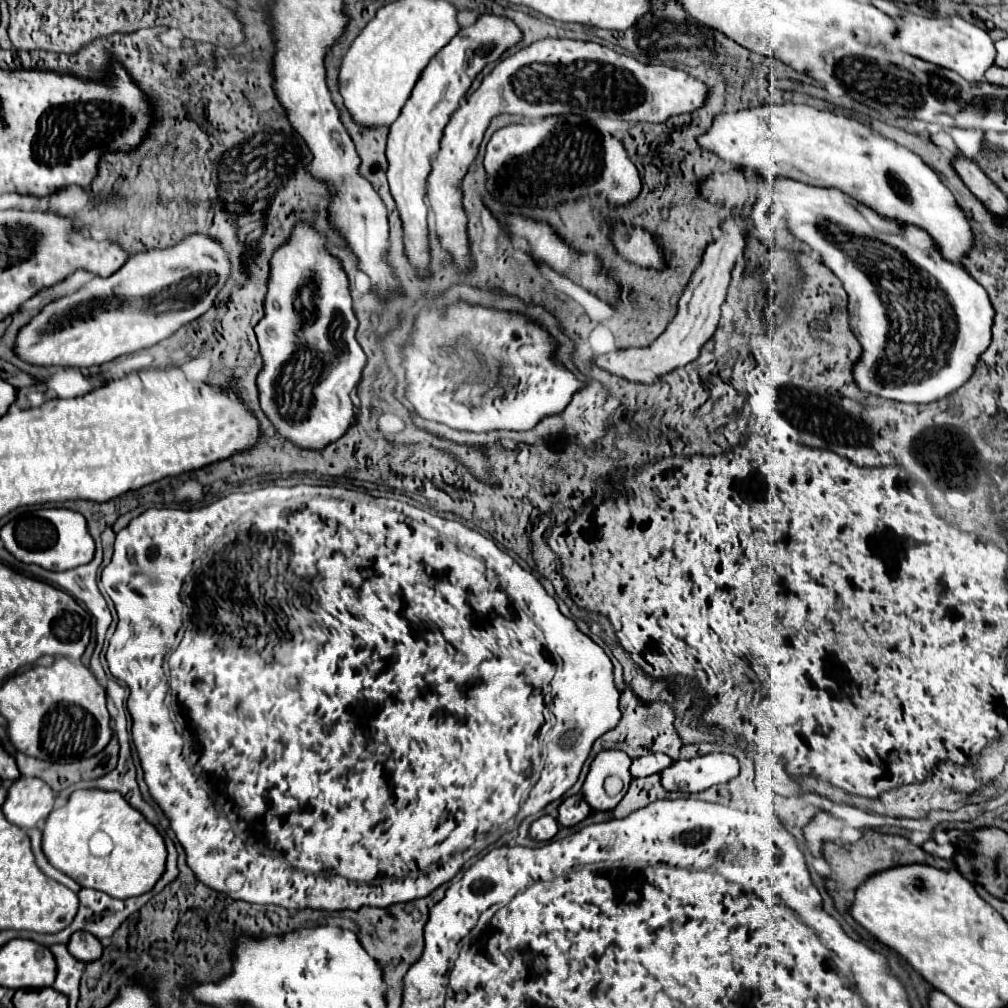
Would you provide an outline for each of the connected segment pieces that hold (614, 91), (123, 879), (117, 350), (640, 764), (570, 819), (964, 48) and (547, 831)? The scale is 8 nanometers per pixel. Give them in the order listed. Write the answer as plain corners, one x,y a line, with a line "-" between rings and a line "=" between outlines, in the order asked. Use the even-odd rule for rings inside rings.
542,38
516,54
510,54
496,64
496,68
482,80
480,88
452,114
444,128
438,158
428,176
428,198
436,214
436,232
442,248
454,256
460,270
472,266
466,236
466,214
462,210
462,194
458,186
474,162
478,144
494,116
510,112
522,114
528,120
544,120
546,116
558,114
594,114
630,122
666,122
674,114
700,108
704,100
706,86
688,72
642,64
596,42
=
96,788
74,790
62,808
50,812
42,832
42,852
54,868
74,878
80,886
106,892
112,898
132,898
150,892
156,880
162,876
166,864
166,846
158,830
150,822
146,822
146,818
136,808
130,808
130,804
118,792
=
200,234
188,236
180,244
166,250
148,250
144,254
136,254
134,258
128,258
128,262
112,276
94,276
92,282
84,284
74,294
56,298
46,304
38,316
34,316
18,330
14,340
14,354
22,362
32,366
88,368
108,364
120,356
148,348
172,336
182,324
204,314
212,306
214,296
224,284
228,272
230,264
226,252
220,248
218,242
=
646,754
642,758
632,760
630,772
634,778
644,778
654,772
662,772
670,764
672,764
672,758
668,754
=
574,794
574,796
566,798
560,804
560,808
558,808
558,822
562,826
574,826
574,824
582,822
588,814
590,814
590,806
582,798
582,794
=
906,14
902,22
898,24
896,44
906,54
914,54
922,60
934,62
936,66
950,68
958,72
968,82
980,82
984,80
984,72
994,62
994,40
986,30
980,26
964,20
962,16
948,16
948,18
922,18
916,14
=
540,816
530,826
530,836
534,840
550,840
558,832
558,824
552,816

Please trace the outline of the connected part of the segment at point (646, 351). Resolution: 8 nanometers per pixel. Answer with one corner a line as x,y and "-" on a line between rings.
736,218
726,220
722,236
716,238
706,248
702,264
696,268
696,272
692,276
692,282
684,290
684,294
682,294
682,298
678,302
676,318
670,322
666,332
662,336
658,336
658,340
654,340
648,348
614,350
610,354
598,356
596,364
606,368
606,370
610,370
616,376
650,384
650,382
654,382
654,378
658,378
658,376
662,376
662,374
666,374
666,372
670,372
670,370
674,370
678,366
684,366
684,364
696,360
700,348
714,334
714,330
718,326
720,306
726,300
726,288
730,284
730,270
732,270
736,258
744,250
744,228
746,228
744,220
736,220

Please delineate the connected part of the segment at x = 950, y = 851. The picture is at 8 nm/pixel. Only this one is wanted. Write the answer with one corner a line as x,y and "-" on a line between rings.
928,842
928,844
932,844
932,854
934,856
938,856
938,858
944,858
944,860
950,860
954,854
956,854
956,848
952,846
952,844
936,844
936,842

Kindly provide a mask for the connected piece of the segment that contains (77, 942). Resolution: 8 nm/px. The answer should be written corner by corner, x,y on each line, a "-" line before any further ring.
74,932
70,936
70,942
68,942
68,950
70,954
74,954
78,960
82,962
92,962
92,960
98,960
100,954
102,954
102,942
98,938
94,938
94,934
90,932

